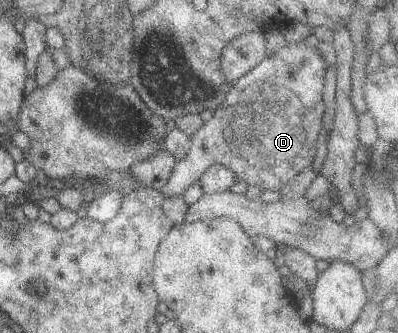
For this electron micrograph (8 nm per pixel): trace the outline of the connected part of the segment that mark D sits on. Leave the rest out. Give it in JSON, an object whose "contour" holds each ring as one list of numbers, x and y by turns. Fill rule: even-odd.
{"contour":[[290,35,287,42,270,55,263,57,251,70,234,82,225,92,223,102,214,110,213,116,189,136,185,156,176,161,161,188,165,197,179,195,190,184,197,181,212,164,228,168,236,180,243,180,247,186,279,190,297,173,311,165,315,155,315,140,321,129,321,116,324,112,322,101,323,75,327,65,321,54,315,52,314,42]]}

